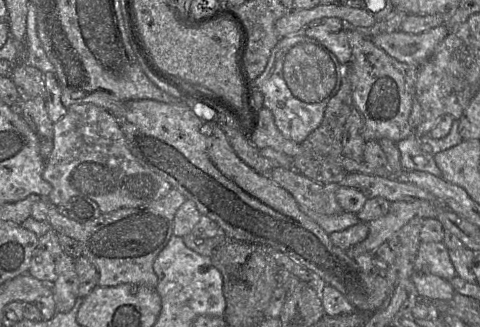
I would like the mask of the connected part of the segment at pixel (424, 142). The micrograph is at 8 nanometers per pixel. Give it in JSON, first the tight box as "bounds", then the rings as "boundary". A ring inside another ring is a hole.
{"bounds":[397,119,463,177],"boundary":[[[455,119],[447,136],[441,139],[433,139],[429,134],[416,136],[412,133],[405,139],[397,142],[397,147],[401,156],[401,165],[406,171],[429,172],[436,177],[441,177],[441,171],[437,167],[434,156],[444,150],[452,148],[463,141],[459,134],[459,120]],[[423,156],[427,160],[424,166],[414,163],[414,157]]]}

